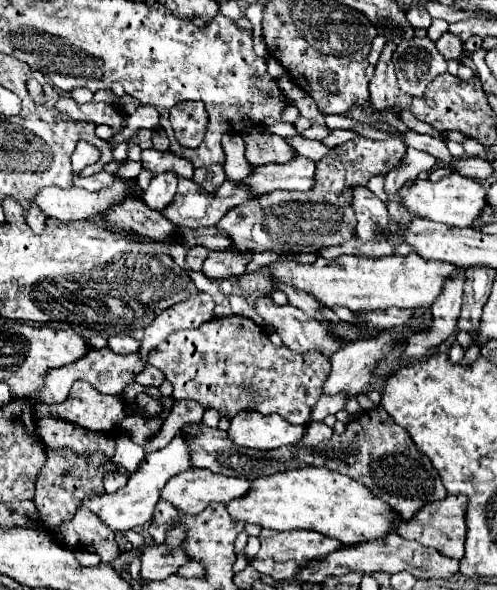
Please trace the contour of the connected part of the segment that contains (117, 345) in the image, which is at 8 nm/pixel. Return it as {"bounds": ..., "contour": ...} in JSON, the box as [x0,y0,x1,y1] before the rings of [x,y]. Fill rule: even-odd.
{"bounds":[110,335,140,355],"contour":[[[114,335],[110,339],[110,349],[114,353],[122,353],[122,355],[128,355],[128,353],[138,353],[140,351],[140,341],[130,337],[130,335]]]}

